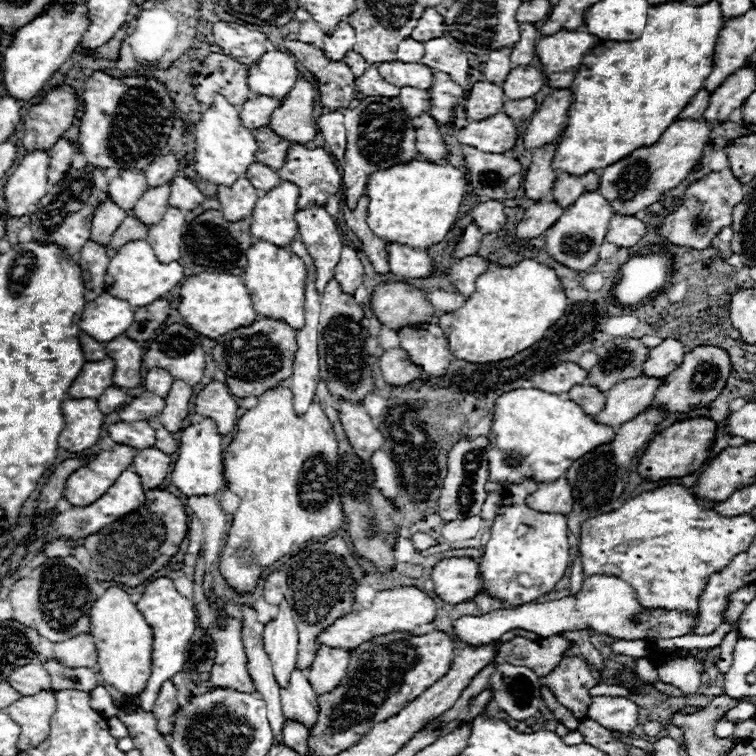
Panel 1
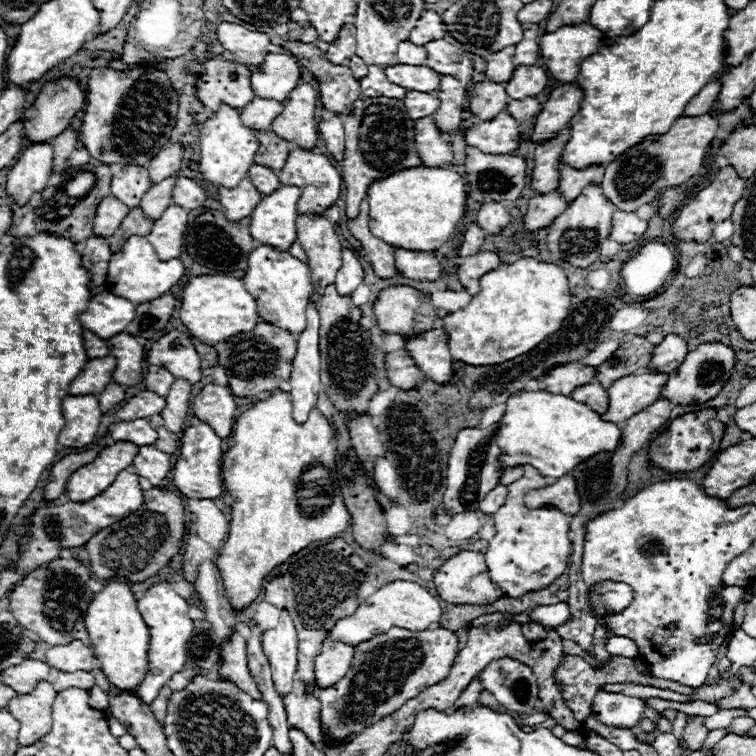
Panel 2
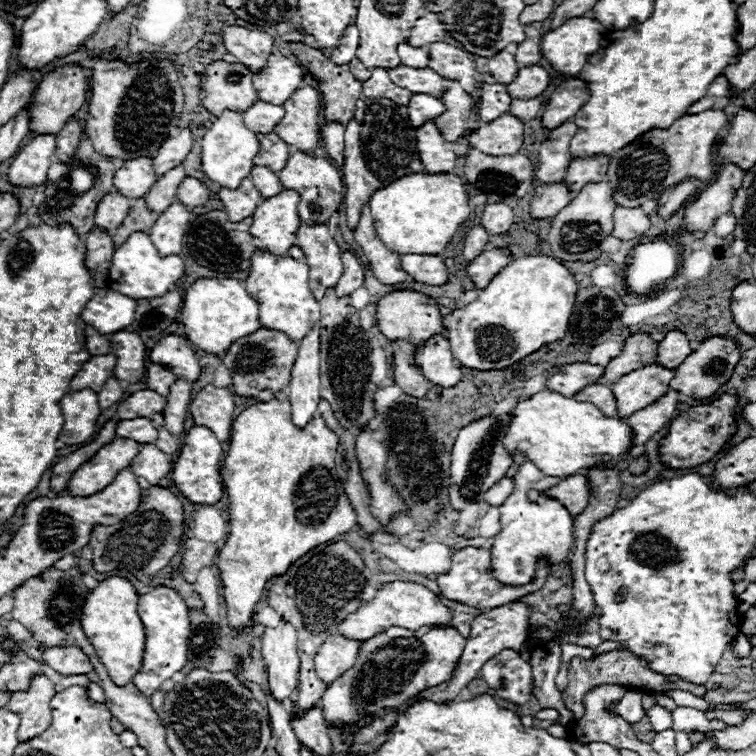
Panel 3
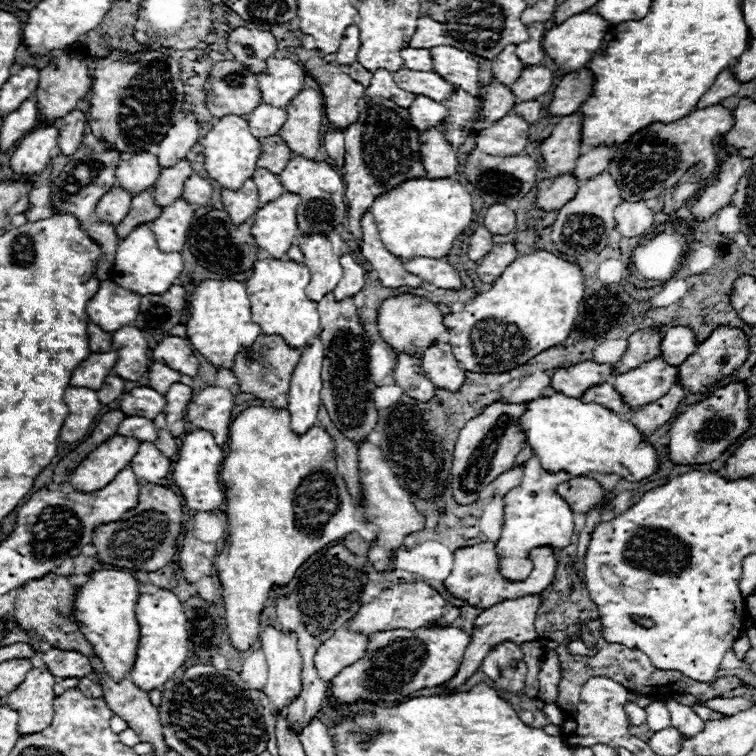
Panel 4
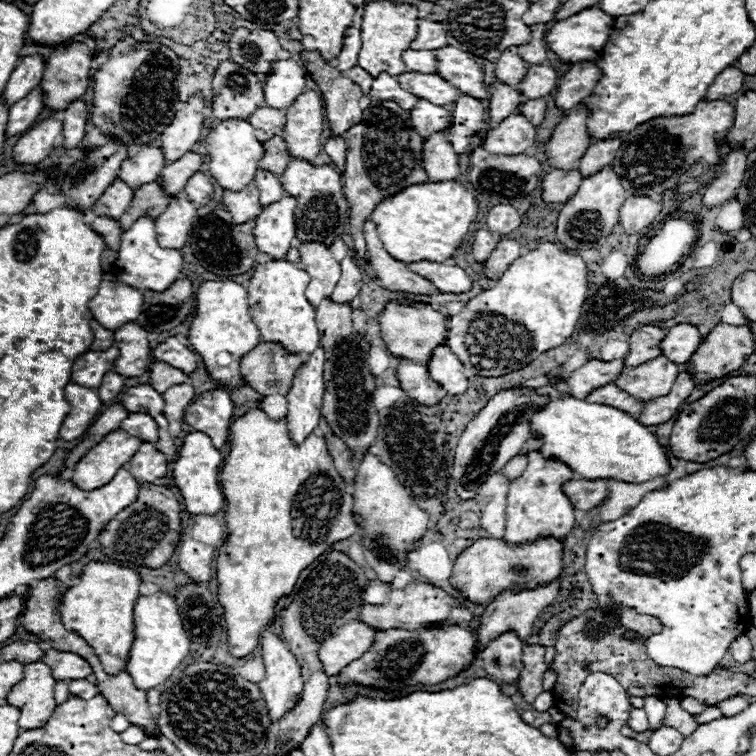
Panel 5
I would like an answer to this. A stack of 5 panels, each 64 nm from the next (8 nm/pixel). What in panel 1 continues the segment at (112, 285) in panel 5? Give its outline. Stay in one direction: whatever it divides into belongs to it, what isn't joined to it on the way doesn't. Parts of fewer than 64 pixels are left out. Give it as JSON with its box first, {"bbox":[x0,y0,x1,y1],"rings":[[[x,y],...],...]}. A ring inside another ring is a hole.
{"bbox":[80,292,134,342],"rings":[[[106,292],[86,304],[80,316],[80,330],[100,342],[124,334],[134,320],[134,308],[120,298],[108,296]]]}

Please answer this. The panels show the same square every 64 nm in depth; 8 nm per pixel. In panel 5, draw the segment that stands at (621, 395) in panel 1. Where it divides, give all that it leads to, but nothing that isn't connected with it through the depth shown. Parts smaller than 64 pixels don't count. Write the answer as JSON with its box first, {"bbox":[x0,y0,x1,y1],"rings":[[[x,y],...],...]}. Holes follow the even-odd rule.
{"bbox":[614,356,680,402],"rings":[[[658,356],[656,360],[648,360],[648,364],[624,368],[614,384],[638,400],[650,402],[658,396],[666,396],[678,374],[680,364],[672,364],[666,356]]]}

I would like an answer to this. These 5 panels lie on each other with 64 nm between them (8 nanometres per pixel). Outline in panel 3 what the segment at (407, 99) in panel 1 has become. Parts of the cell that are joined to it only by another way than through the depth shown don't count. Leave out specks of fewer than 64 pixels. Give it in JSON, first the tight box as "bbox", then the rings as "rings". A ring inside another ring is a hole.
{"bbox":[408,94,444,128],"rings":[[[414,94],[408,104],[408,116],[410,116],[414,128],[434,120],[442,112],[444,112],[444,104],[430,94]]]}

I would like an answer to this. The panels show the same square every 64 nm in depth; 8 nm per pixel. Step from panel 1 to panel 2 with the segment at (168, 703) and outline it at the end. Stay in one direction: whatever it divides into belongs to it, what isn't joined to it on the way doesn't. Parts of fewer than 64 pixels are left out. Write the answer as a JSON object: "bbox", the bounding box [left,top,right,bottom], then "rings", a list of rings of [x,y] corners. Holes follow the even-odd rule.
{"bbox":[150,686,172,724],"rings":[[[164,686],[164,688],[158,692],[158,696],[154,698],[154,702],[150,704],[150,708],[152,708],[154,716],[160,720],[160,724],[162,724],[162,720],[164,720],[164,716],[166,716],[166,704],[168,704],[170,694],[172,694],[172,690]]]}

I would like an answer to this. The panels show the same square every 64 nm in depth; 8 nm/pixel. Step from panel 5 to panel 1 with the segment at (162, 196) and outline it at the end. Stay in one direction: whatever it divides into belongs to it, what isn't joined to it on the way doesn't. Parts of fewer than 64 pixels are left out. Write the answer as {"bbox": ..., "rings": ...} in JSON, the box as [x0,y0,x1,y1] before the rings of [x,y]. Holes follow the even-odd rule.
{"bbox":[106,214,148,256],"rings":[[[128,214],[124,218],[124,222],[120,224],[120,228],[114,232],[110,244],[106,246],[108,254],[114,256],[128,240],[140,240],[140,238],[146,238],[146,236],[148,236],[148,226],[142,224],[134,214]]]}

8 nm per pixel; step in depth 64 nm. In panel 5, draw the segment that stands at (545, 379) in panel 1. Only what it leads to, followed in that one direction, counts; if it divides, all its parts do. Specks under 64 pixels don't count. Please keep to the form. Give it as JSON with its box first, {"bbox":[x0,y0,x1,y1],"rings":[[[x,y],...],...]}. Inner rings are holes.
{"bbox":[566,358,624,398],"rings":[[[624,358],[612,360],[612,362],[602,362],[602,360],[590,360],[588,364],[584,364],[582,368],[574,370],[566,382],[570,386],[570,396],[574,398],[586,398],[592,390],[612,384],[624,368]]]}

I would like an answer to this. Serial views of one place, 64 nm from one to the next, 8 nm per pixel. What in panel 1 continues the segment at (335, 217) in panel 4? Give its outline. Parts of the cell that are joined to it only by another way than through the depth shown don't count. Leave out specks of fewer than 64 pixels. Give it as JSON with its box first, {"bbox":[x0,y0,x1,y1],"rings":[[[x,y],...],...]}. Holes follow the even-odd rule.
{"bbox":[276,144,342,208],"rings":[[[294,144],[290,150],[288,150],[288,156],[286,156],[286,162],[280,170],[276,170],[280,180],[284,182],[292,182],[300,188],[300,198],[298,198],[298,208],[308,208],[312,204],[318,204],[318,206],[324,206],[326,200],[330,196],[336,196],[340,194],[342,190],[342,176],[336,168],[336,164],[330,160],[330,154],[324,152],[322,148],[306,148],[302,144]]]}

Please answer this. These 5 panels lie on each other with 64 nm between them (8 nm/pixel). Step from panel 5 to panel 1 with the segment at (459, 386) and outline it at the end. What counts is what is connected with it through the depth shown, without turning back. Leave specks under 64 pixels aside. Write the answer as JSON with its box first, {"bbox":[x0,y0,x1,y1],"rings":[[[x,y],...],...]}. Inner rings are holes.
{"bbox":[398,326,454,378],"rings":[[[408,326],[398,330],[398,336],[410,360],[414,360],[428,376],[436,378],[448,372],[454,356],[450,354],[448,338],[440,326]]]}

